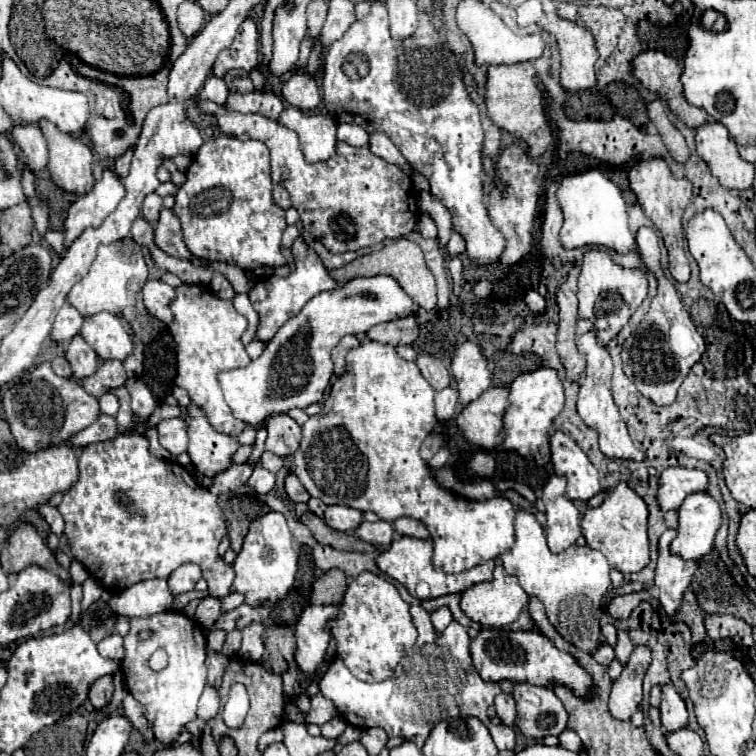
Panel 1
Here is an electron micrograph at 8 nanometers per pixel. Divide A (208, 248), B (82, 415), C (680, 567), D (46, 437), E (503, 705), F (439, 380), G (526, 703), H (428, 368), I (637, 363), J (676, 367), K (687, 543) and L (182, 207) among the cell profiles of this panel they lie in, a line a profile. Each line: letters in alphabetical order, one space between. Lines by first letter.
A L
B D
C
E
F H
G
I J
K

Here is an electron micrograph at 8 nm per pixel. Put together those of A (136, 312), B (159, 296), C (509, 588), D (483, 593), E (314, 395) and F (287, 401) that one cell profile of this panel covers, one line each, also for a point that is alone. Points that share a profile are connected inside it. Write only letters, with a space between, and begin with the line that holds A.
A
B
C D
E F

